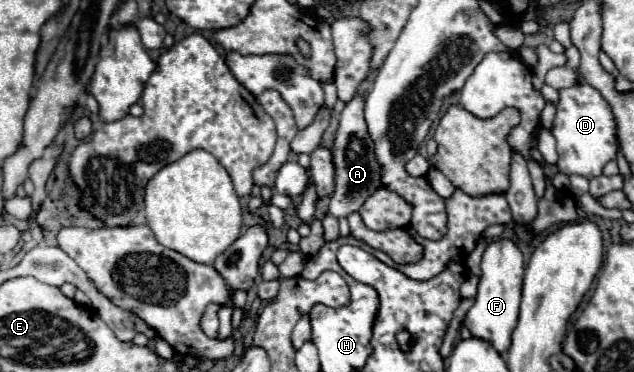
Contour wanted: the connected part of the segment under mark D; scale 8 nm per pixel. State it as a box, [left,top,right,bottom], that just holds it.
[550,82,616,178]

